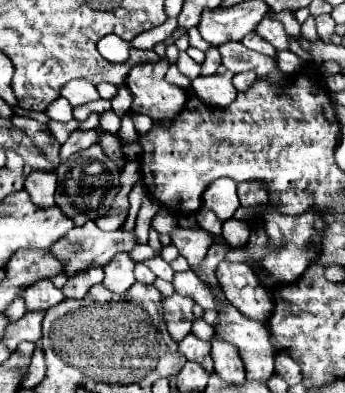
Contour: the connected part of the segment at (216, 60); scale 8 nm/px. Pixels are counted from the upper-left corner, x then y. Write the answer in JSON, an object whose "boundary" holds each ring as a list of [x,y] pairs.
{"boundary":[[[211,46],[211,48],[205,52],[205,60],[203,60],[203,64],[201,64],[201,76],[213,76],[213,74],[217,74],[219,64],[221,64],[221,54],[219,54],[217,48]]]}

